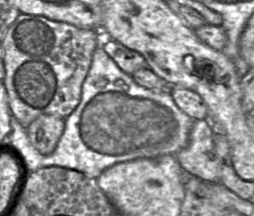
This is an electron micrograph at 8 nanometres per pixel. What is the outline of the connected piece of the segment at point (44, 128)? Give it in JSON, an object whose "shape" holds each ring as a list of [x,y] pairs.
{"shape":[[[40,115],[27,128],[30,143],[43,155],[51,154],[63,134],[65,120],[55,115]]]}

